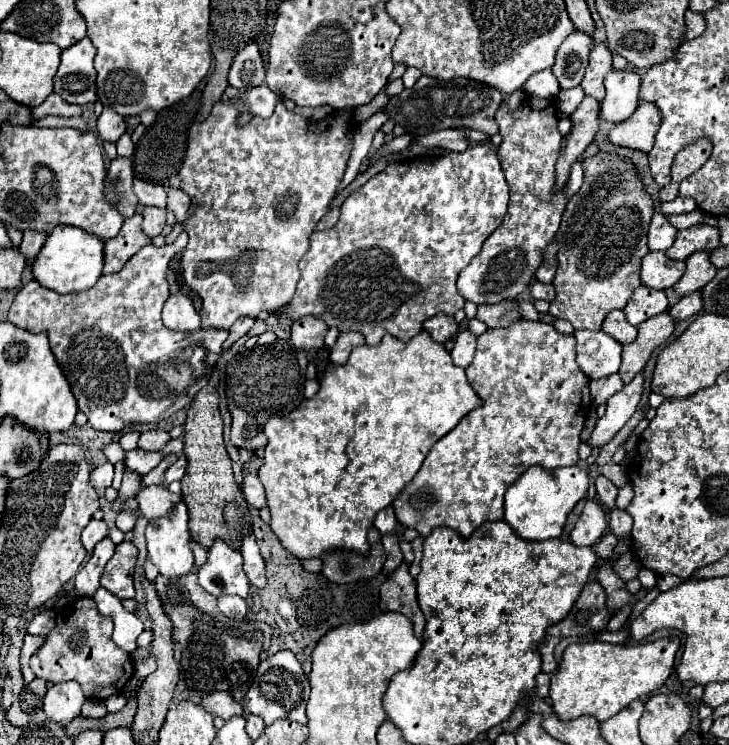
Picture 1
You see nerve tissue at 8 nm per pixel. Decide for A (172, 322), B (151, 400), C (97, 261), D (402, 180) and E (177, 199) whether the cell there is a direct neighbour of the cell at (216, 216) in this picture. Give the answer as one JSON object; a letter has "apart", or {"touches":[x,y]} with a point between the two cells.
{"A":{"touches":[200,319]},"B":{"touches":[216,328]},"C":"apart","D":{"touches":[298,280]},"E":{"touches":[186,193]}}

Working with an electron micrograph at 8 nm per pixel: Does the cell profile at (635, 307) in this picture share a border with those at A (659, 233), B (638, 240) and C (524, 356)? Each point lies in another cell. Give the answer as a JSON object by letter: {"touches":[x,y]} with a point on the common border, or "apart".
{"A":"apart","B":{"touches":[631,295]},"C":"apart"}

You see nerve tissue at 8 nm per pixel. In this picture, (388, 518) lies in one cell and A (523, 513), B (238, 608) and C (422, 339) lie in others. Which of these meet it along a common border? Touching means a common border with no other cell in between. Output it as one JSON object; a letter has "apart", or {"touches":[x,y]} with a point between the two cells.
{"A":"apart","B":"apart","C":{"touches":[377,514]}}

